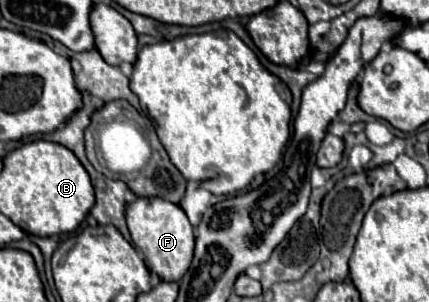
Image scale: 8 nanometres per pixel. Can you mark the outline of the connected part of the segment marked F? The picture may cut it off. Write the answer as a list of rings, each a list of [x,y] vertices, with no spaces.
[[[138,198],[126,210],[128,230],[132,234],[134,246],[144,254],[150,272],[158,274],[164,282],[178,282],[190,268],[194,256],[194,234],[184,210],[162,198]]]

